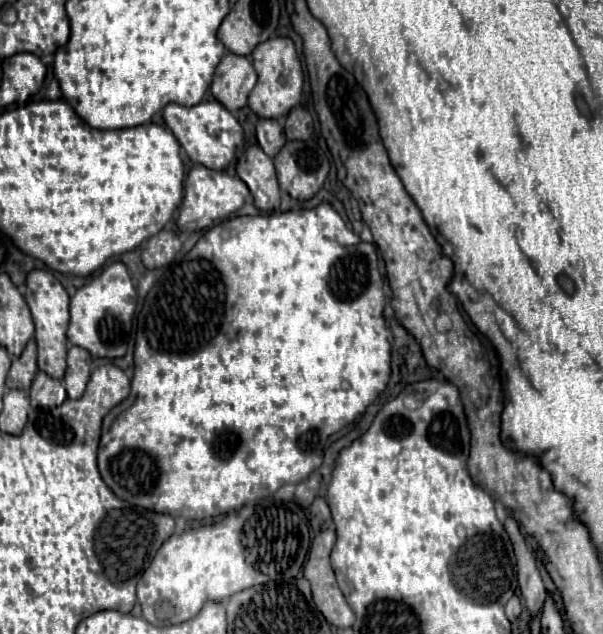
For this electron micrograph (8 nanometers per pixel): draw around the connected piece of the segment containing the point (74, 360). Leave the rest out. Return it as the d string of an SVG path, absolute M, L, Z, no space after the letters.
M73 346L69 350L67 372L63 378L69 398L81 398L81 394L89 382L89 376L91 376L91 364L93 364L91 354L85 348Z

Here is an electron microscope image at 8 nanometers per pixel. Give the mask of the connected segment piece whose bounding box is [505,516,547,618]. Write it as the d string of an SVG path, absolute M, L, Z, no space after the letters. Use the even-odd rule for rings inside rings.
M511 516L505 522L505 530L513 542L513 550L515 550L515 558L517 558L517 578L519 578L519 588L521 588L521 600L527 608L527 614L531 618L535 618L543 608L547 592L545 592L543 580L539 576L533 550L527 546L525 538L519 532L517 522Z

